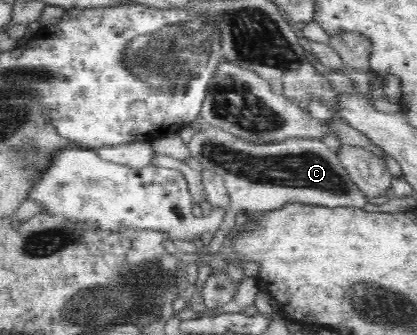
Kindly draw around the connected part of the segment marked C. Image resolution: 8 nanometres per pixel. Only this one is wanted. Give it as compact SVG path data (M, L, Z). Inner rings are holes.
M211 126L202 127L188 141L194 164L212 171L224 182L230 194L230 212L221 227L212 234L210 253L222 249L237 211L265 213L284 209L286 205L315 205L316 207L363 207L366 196L354 185L342 166L337 153L332 152L320 138L290 139L278 145L253 146Z

